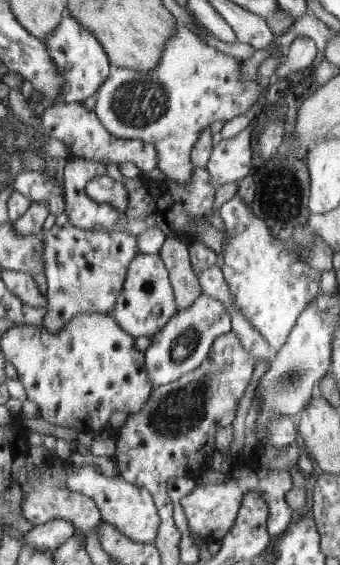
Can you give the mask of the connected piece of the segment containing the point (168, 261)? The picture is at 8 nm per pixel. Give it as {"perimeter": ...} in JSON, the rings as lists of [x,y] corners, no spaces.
{"perimeter":[[[166,238],[159,256],[167,266],[169,281],[175,290],[175,304],[180,309],[191,306],[202,293],[202,286],[190,264],[186,244],[180,239]]]}

